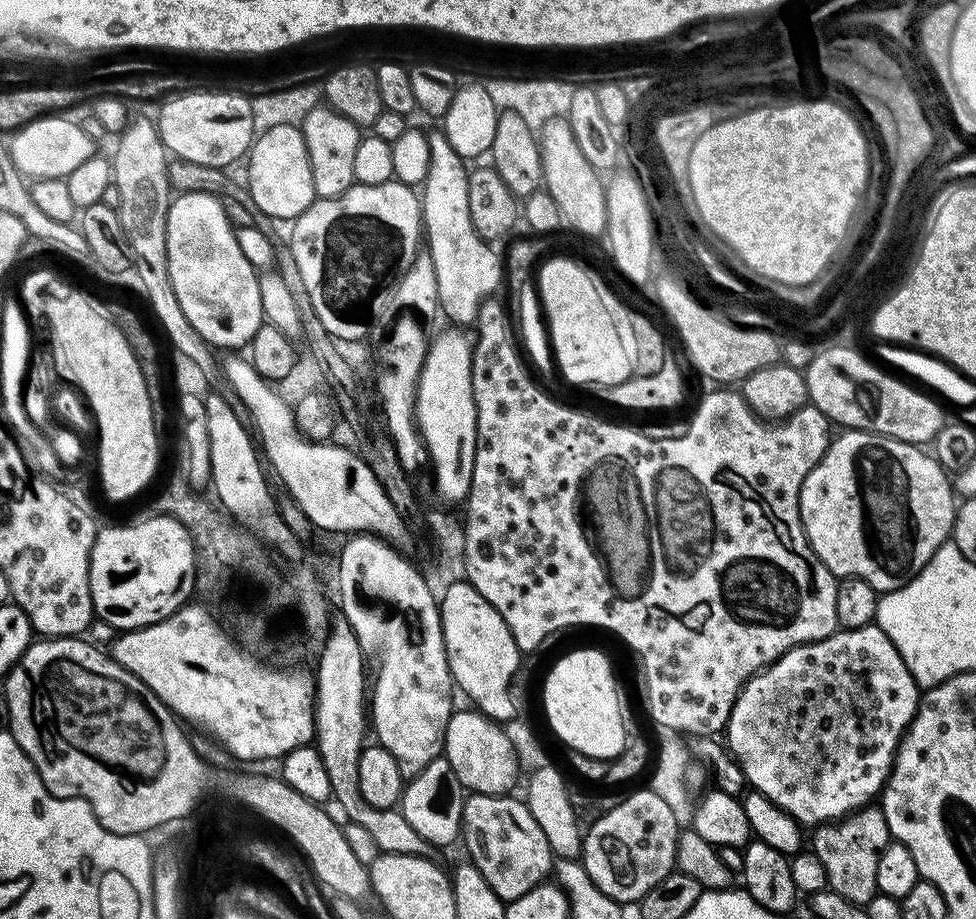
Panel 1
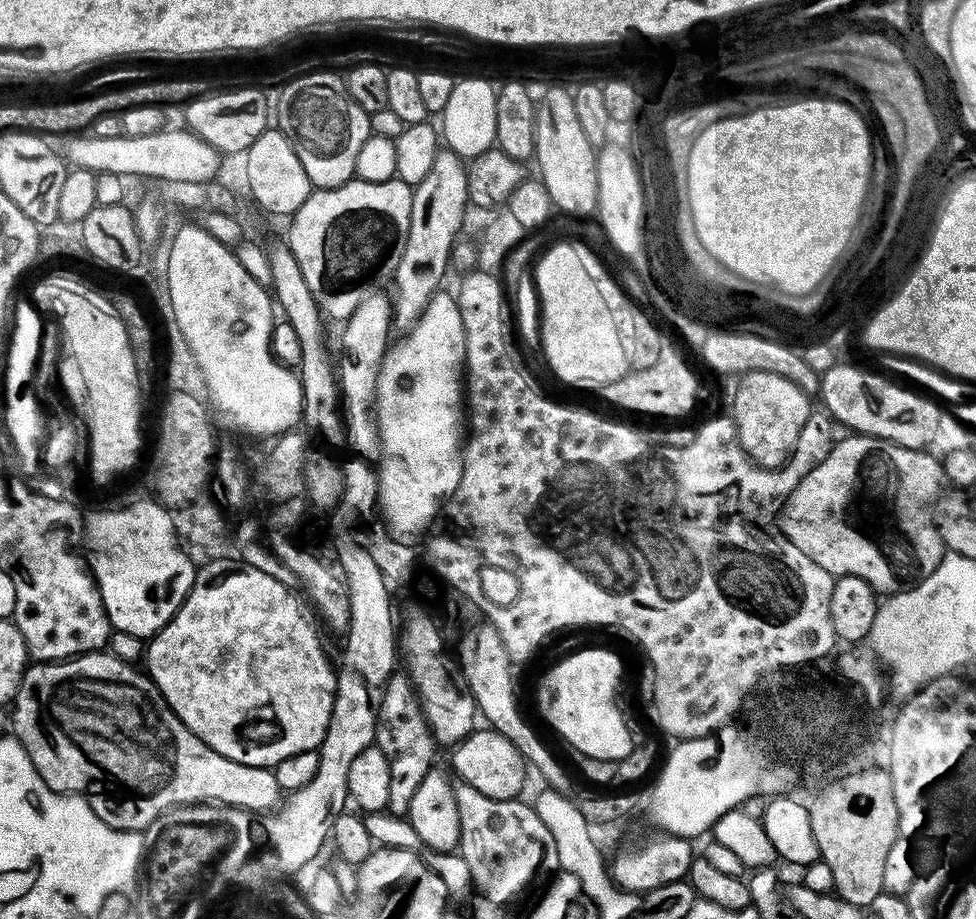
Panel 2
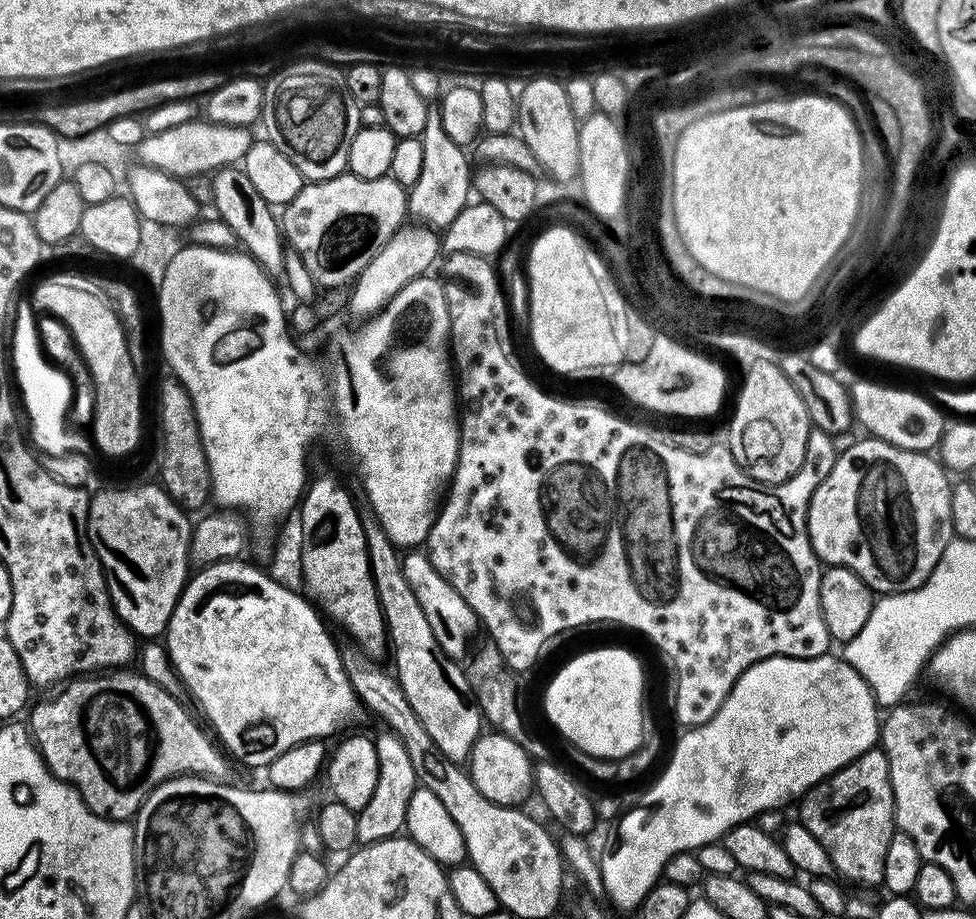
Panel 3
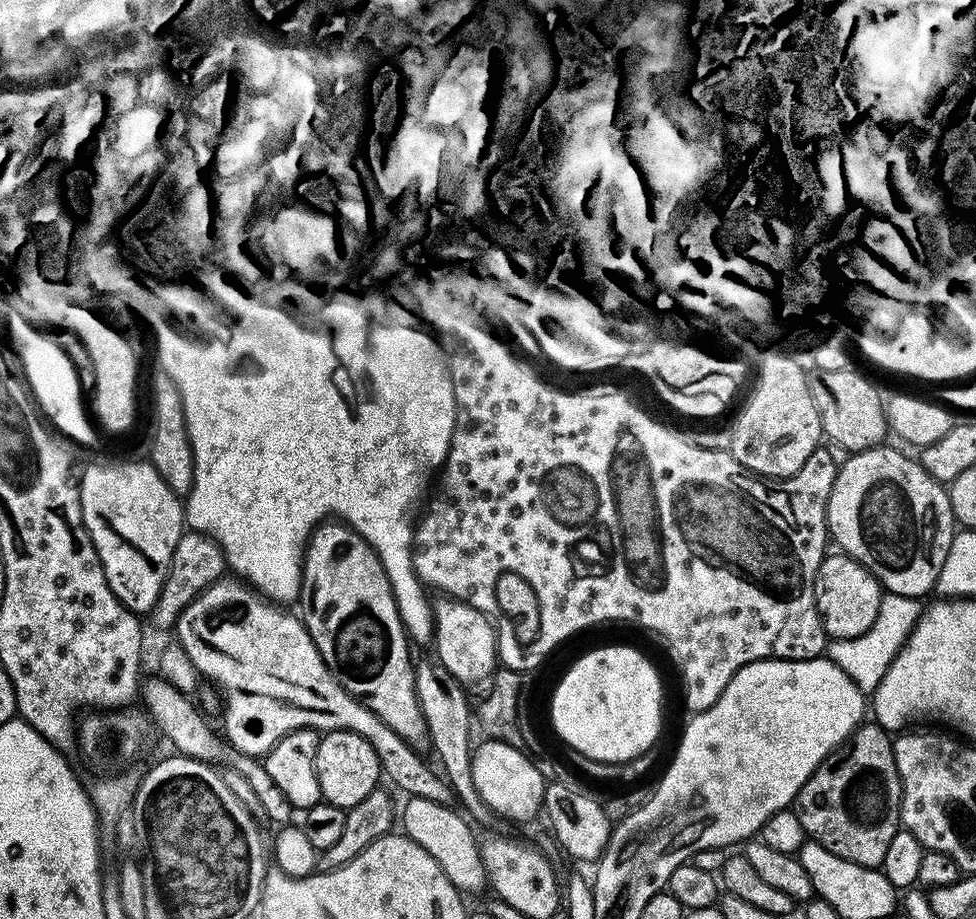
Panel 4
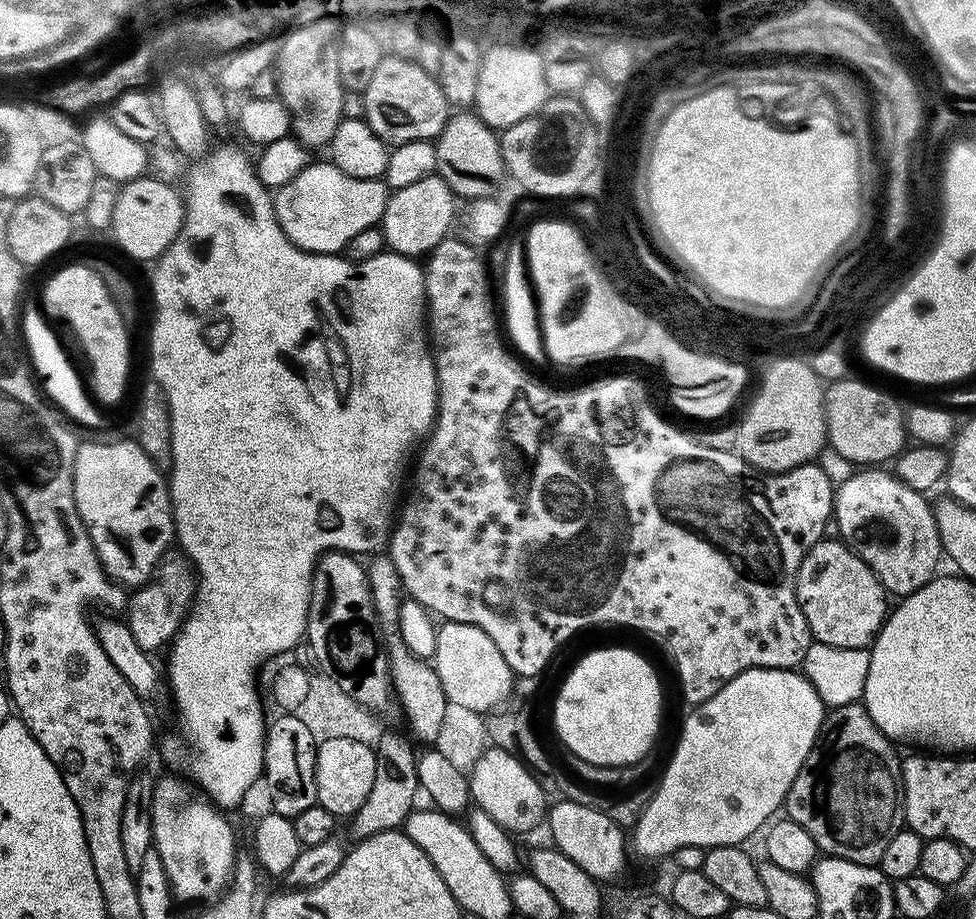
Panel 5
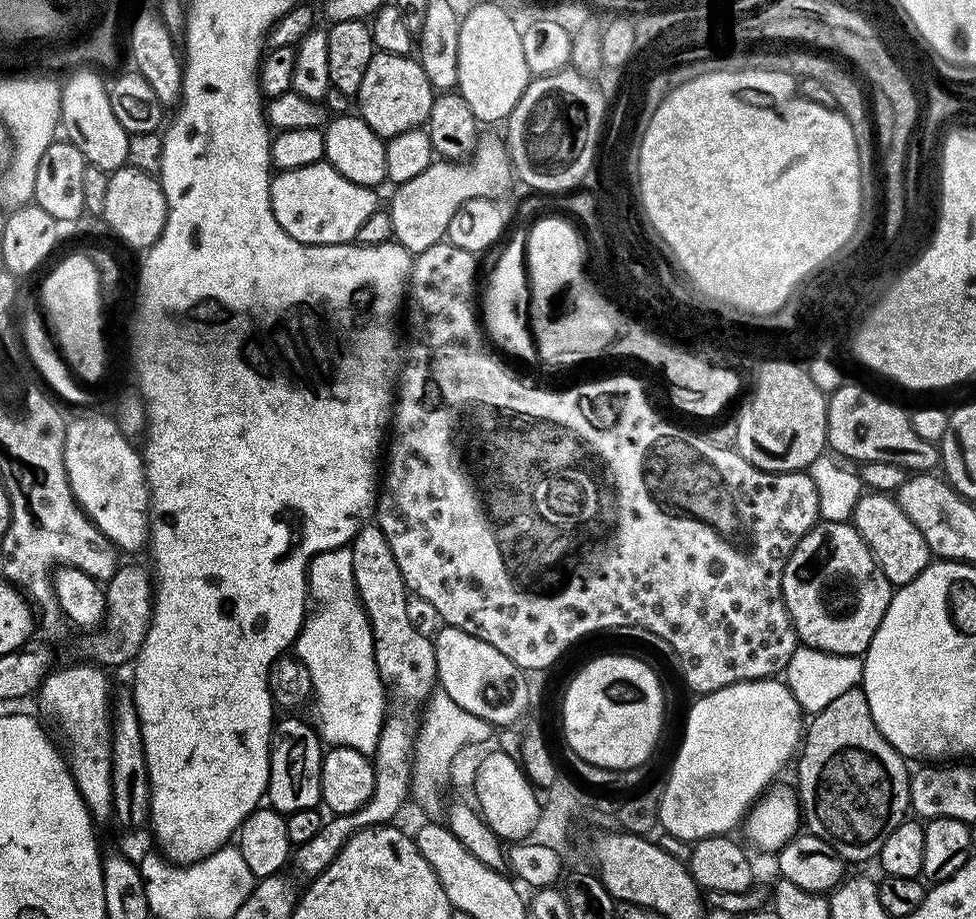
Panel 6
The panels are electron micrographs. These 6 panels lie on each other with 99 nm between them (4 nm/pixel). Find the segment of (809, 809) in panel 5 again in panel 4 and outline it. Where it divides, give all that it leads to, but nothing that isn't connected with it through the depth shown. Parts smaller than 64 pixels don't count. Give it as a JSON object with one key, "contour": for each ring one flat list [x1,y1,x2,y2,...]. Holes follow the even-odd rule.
{"contour":[[864,722,818,765,794,801,794,811,798,822,804,827,805,837,817,840,826,846,826,850,830,850,830,854,838,854,838,858,846,858,867,868,880,868,883,865,890,841,902,828,900,799,904,791,900,785,892,741,889,729,881,728,875,722]]}

